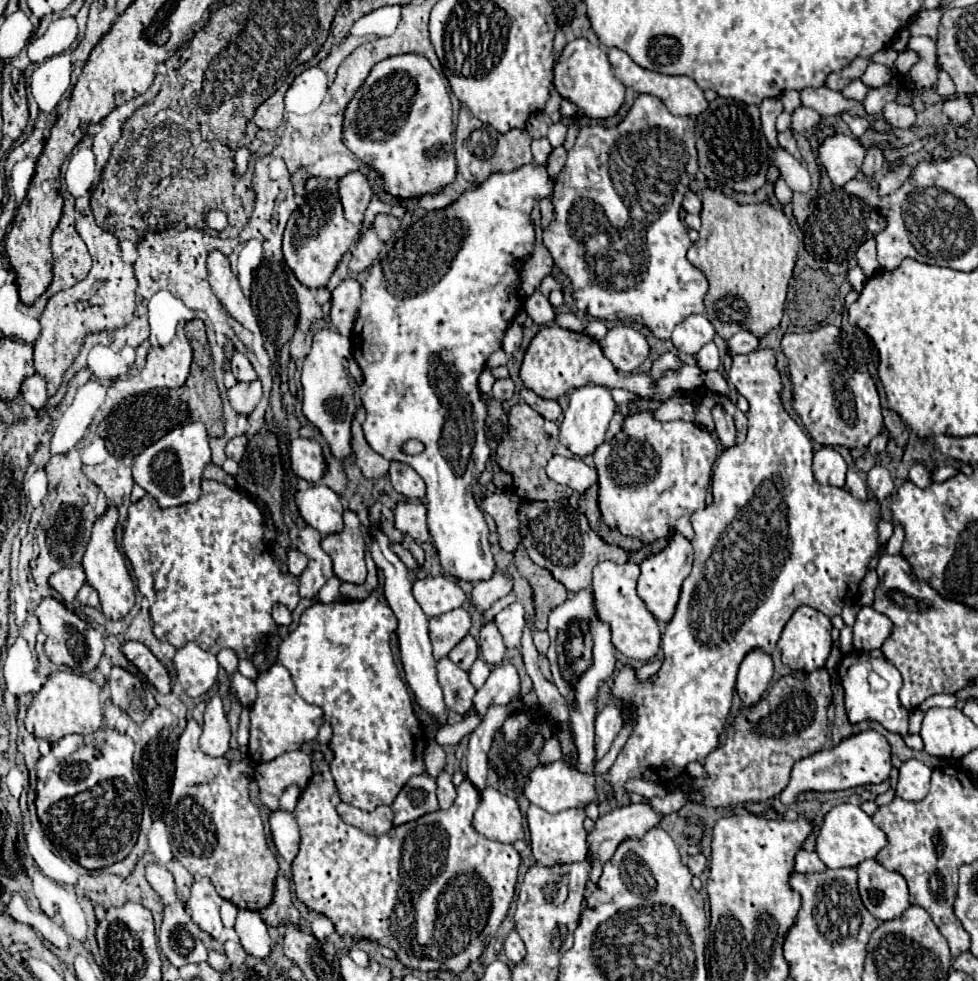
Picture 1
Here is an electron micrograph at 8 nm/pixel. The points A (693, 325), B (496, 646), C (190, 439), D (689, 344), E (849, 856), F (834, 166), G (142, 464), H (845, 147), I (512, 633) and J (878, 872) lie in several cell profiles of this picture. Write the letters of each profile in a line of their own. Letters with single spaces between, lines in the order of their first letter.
A D
B
C G
E
F H
I
J

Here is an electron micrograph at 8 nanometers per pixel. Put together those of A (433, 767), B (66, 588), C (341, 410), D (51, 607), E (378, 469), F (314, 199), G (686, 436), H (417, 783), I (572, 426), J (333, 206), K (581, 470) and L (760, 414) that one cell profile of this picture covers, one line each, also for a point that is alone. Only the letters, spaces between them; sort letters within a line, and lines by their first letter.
A
B
C
D
E
F J
G
H
I
K
L

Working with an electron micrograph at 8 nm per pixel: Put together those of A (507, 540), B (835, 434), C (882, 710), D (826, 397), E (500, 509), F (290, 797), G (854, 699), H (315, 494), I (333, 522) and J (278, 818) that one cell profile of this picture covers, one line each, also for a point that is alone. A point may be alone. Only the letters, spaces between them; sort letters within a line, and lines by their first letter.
A E
B D
C G
F
H I
J

